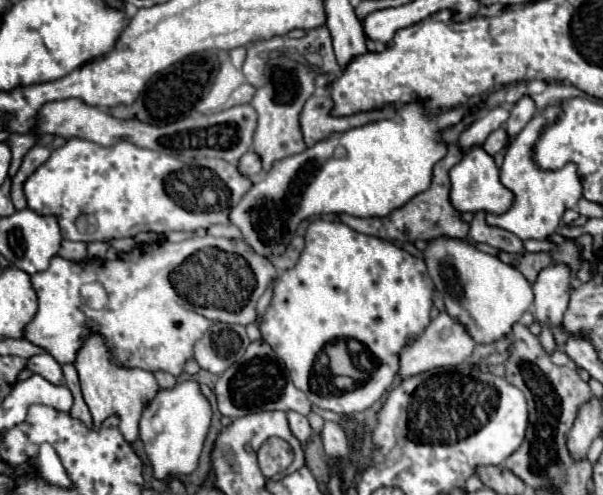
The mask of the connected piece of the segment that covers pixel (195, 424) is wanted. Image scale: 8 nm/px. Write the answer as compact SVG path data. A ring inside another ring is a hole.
M192 379L178 381L172 389L160 389L144 407L140 419L140 439L154 467L154 477L168 479L188 475L196 469L212 419L210 401L202 395L200 383Z

